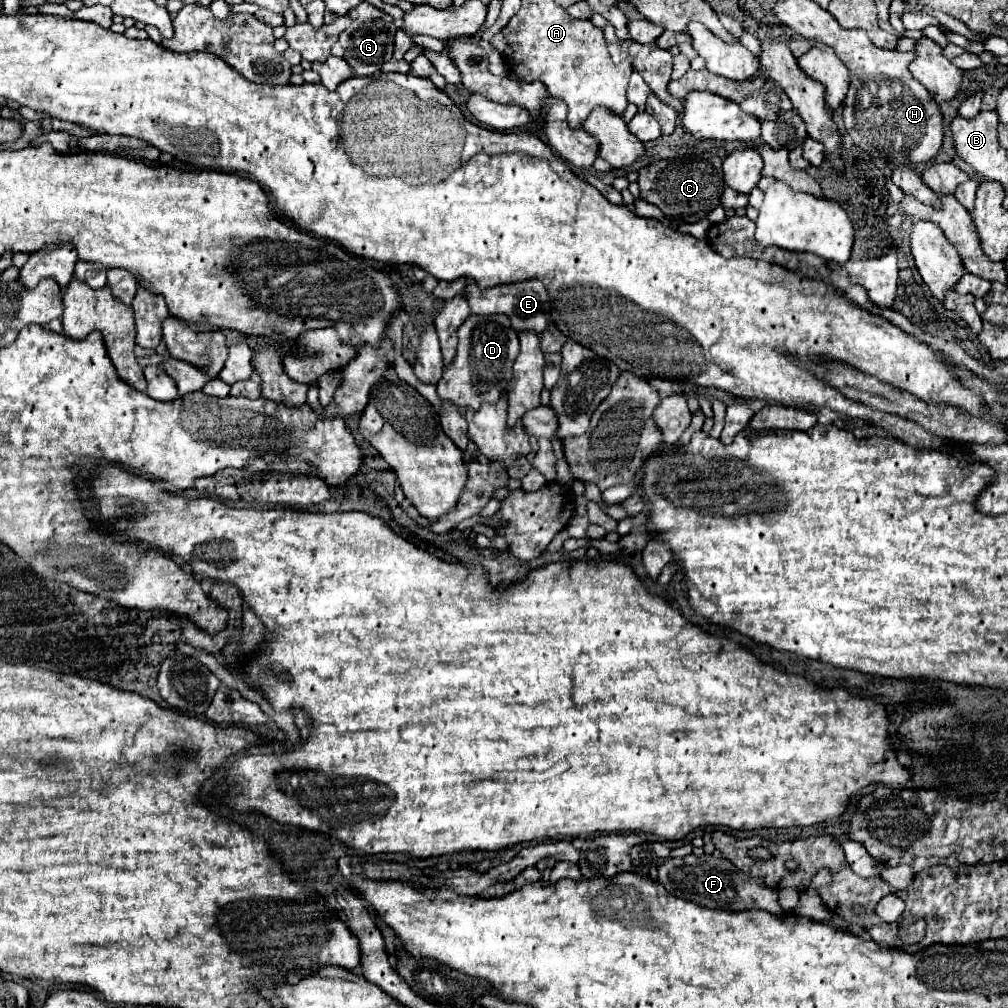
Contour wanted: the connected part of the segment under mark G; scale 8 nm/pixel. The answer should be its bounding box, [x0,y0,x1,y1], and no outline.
[339,1,397,77]

